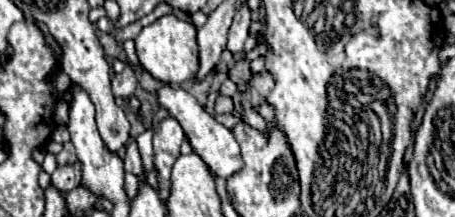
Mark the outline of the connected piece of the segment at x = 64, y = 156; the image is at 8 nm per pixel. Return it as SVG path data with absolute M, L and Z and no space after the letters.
M71 142L63 144L63 150L57 154L57 166L67 166L67 164L75 164L77 156L75 156L75 146L71 146Z

